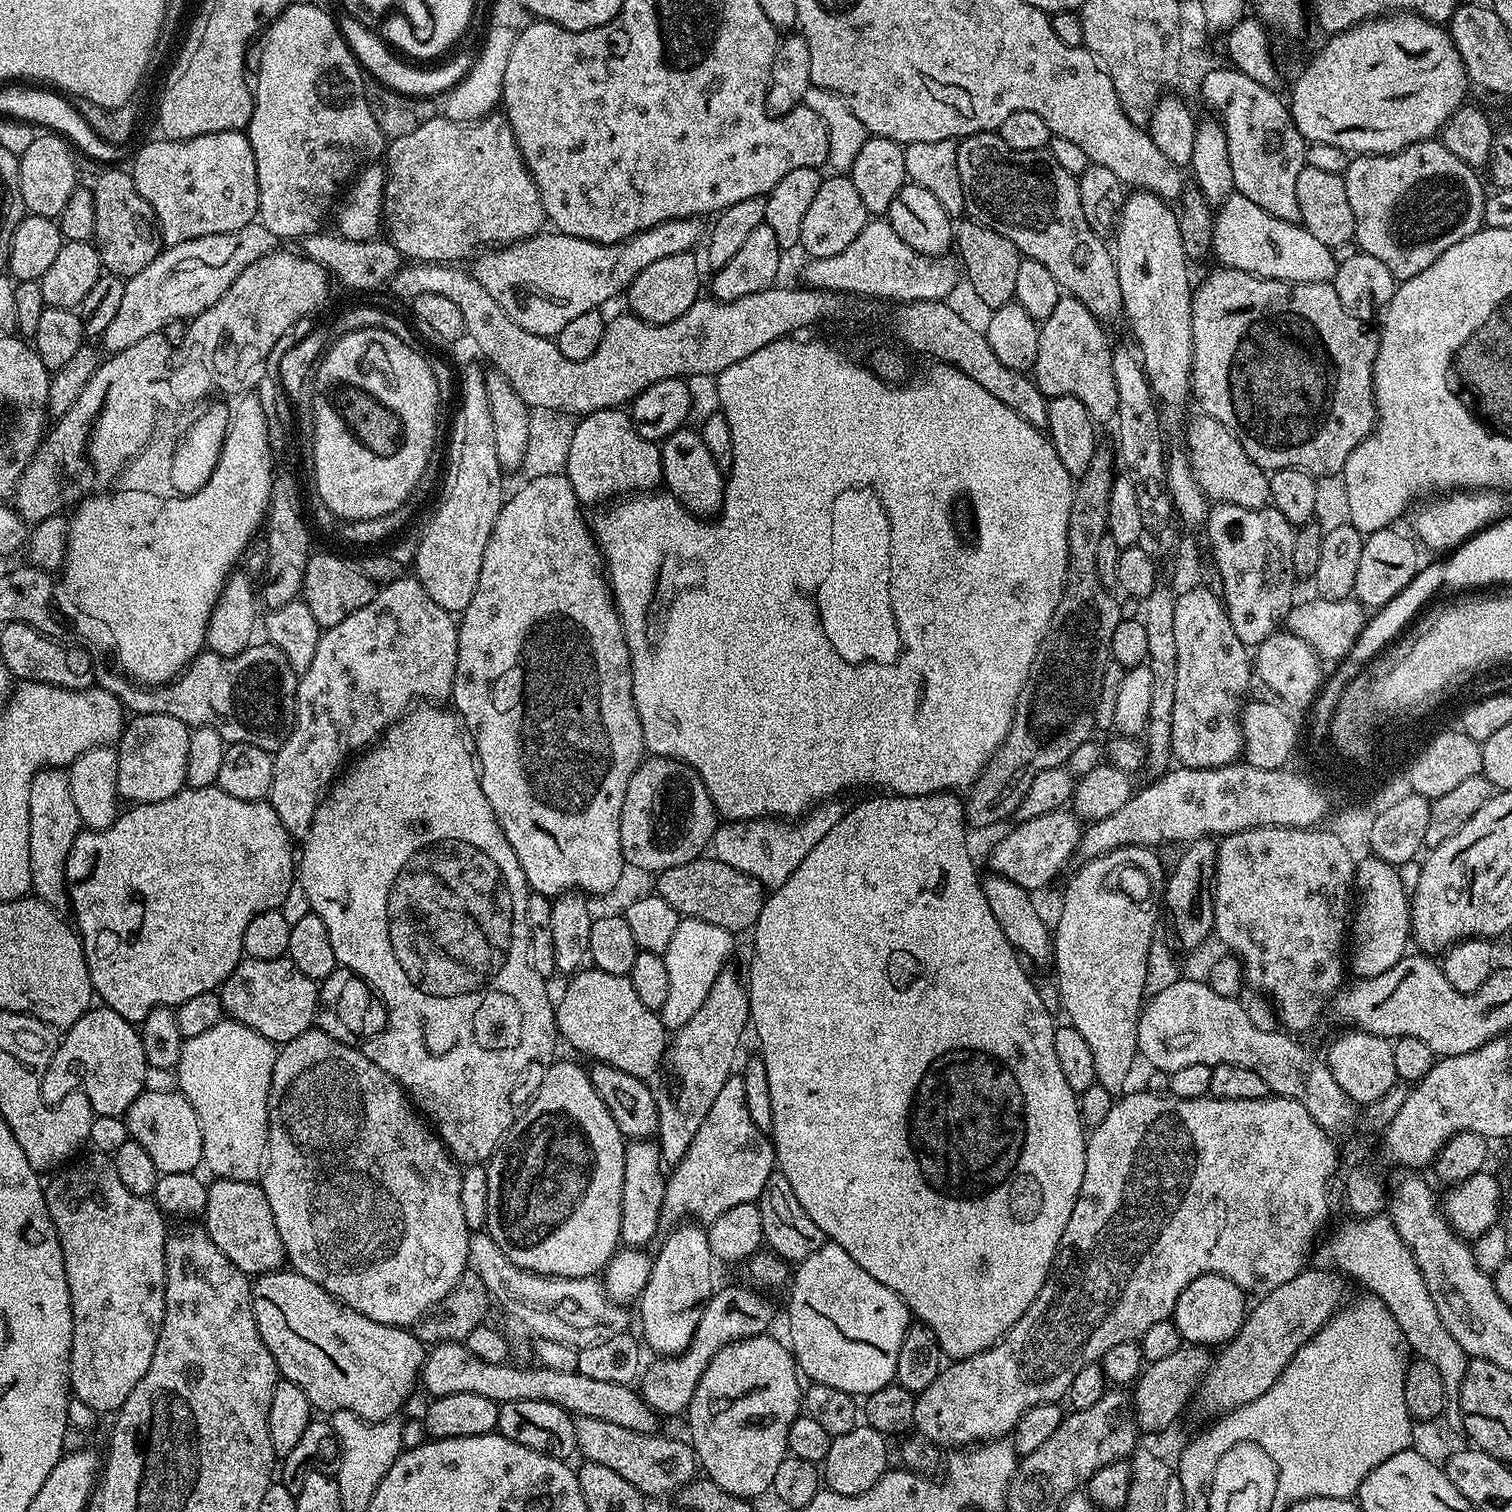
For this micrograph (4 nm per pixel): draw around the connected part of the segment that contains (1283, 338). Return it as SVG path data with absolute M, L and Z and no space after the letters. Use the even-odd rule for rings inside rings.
M1217 267L1217 272L1212 272L1205 278L1201 284L1195 285L1192 293L1192 395L1191 399L1200 403L1199 411L1203 415L1214 418L1218 422L1222 422L1222 426L1226 426L1226 430L1230 430L1230 434L1234 434L1234 438L1238 438L1238 442L1242 442L1242 450L1246 450L1246 454L1250 454L1250 458L1259 468L1265 470L1275 470L1277 468L1297 468L1303 472L1309 472L1314 478L1320 476L1332 476L1343 473L1346 466L1346 458L1350 458L1350 454L1354 450L1354 446L1358 446L1372 431L1374 431L1378 421L1376 418L1376 399L1374 398L1374 386L1372 379L1374 378L1374 362L1378 354L1378 346L1380 345L1380 334L1375 327L1370 327L1365 321L1354 318L1351 314L1346 314L1346 310L1342 308L1338 302L1338 296L1335 293L1333 285L1327 284L1291 284L1285 280L1264 280L1261 276L1252 276L1249 272L1243 272L1237 268Z

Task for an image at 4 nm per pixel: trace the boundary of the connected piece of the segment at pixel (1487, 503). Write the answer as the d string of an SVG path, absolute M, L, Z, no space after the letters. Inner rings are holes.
M1453 490L1439 498L1429 499L1419 505L1420 509L1417 507L1411 513L1411 516L1413 515L1411 531L1425 549L1426 547L1455 549L1505 515L1504 500L1500 496L1503 495L1496 490Z

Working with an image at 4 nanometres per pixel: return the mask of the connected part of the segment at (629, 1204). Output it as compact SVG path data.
M651 1139L634 1140L624 1146L624 1181L622 1182L622 1214L620 1244L643 1249L662 1228L660 1215L664 1205L666 1165L660 1158L660 1145Z

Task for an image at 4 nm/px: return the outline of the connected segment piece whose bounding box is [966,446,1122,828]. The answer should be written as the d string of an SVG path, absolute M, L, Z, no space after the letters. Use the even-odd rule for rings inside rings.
M1097 446L1094 450L1094 458L1090 458L1090 466L1086 466L1086 474L1082 474L1075 481L1068 523L1068 561L1062 598L1050 618L1050 626L1030 666L1030 674L1026 678L1022 694L1018 694L1010 730L967 793L966 820L971 827L973 824L976 828L988 828L991 824L1006 819L1007 816L1011 817L1022 802L1034 777L1042 774L1042 770L1067 765L1074 750L1078 750L1082 742L1093 739L1096 728L1096 699L1102 686L1102 674L1110 659L1114 628L1122 619L1121 601L1112 597L1108 593L1111 591L1098 578L1098 545L1102 543L1102 538L1108 531L1108 503L1114 479L1112 458L1114 462L1112 448Z

